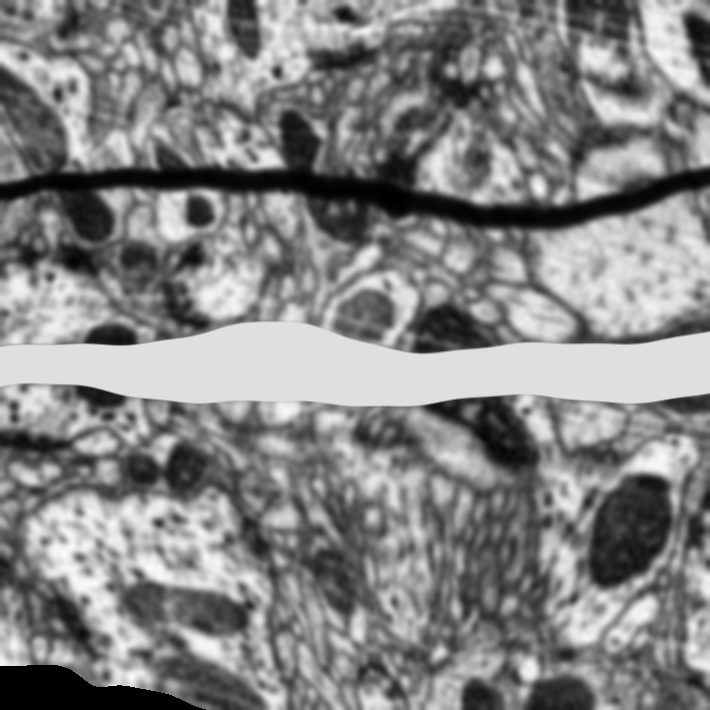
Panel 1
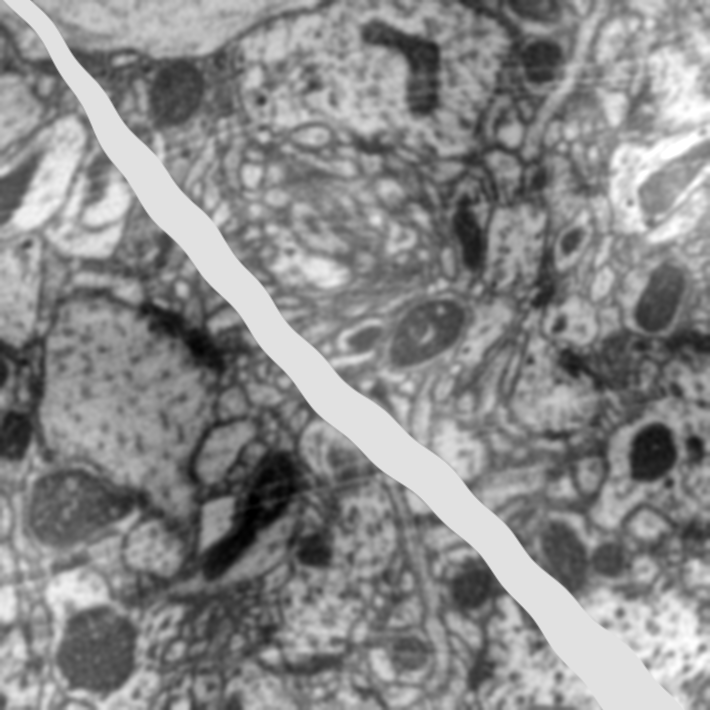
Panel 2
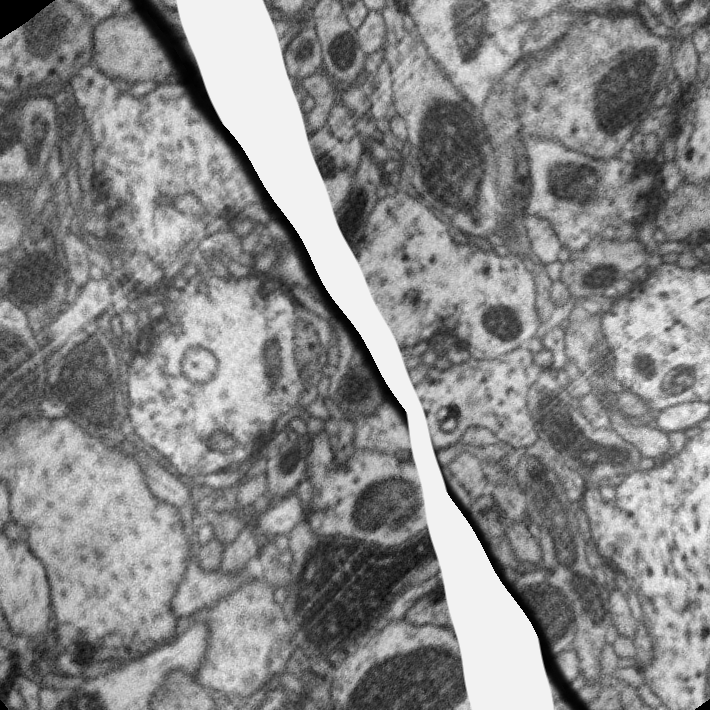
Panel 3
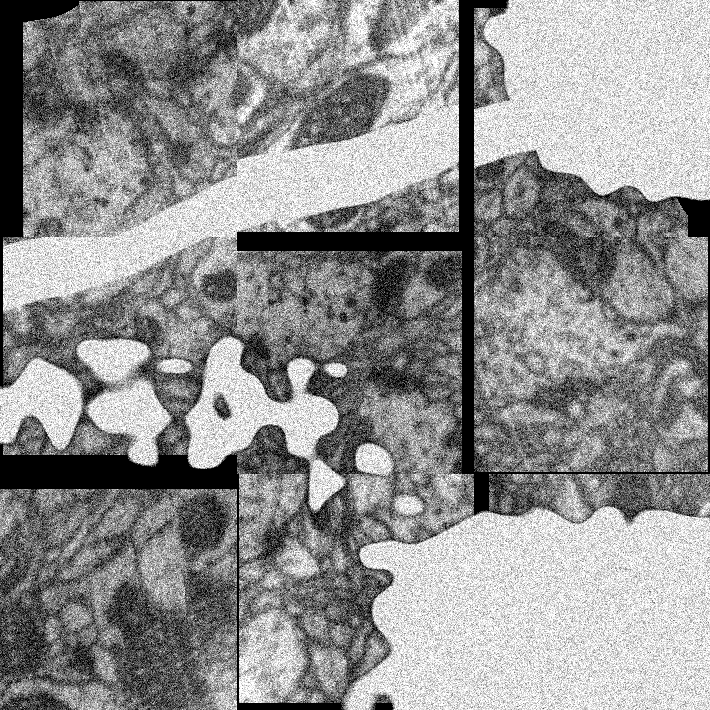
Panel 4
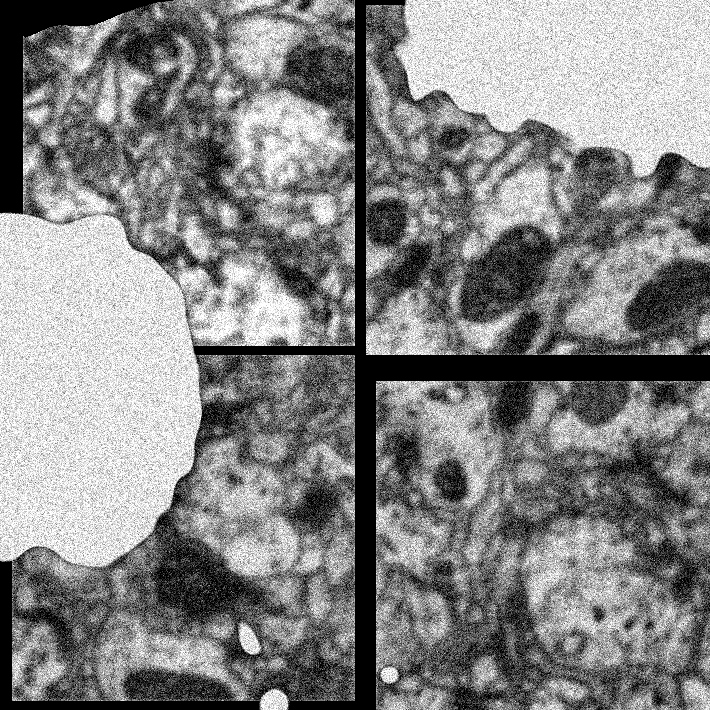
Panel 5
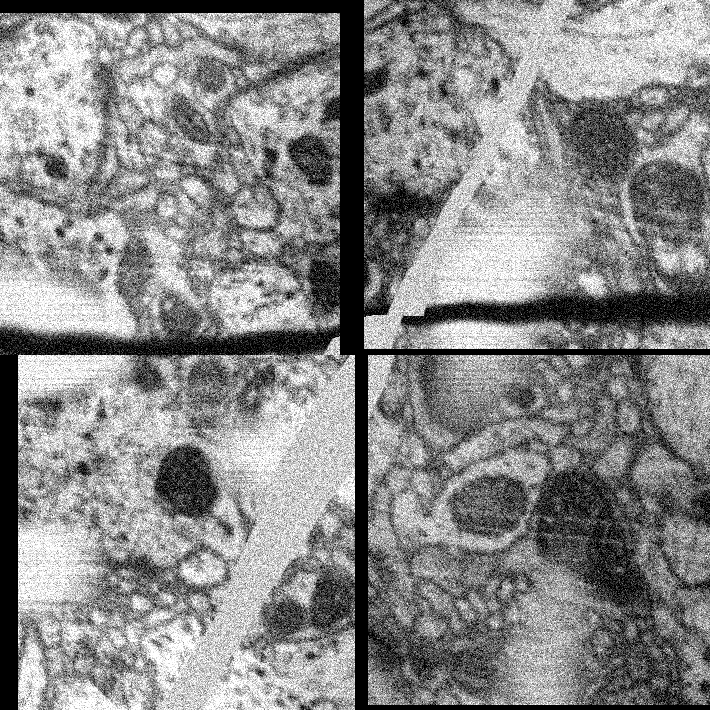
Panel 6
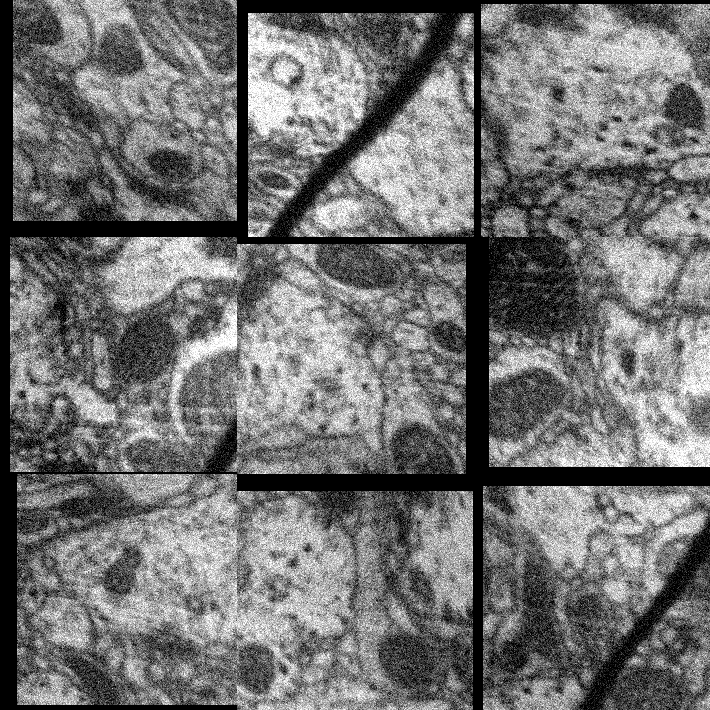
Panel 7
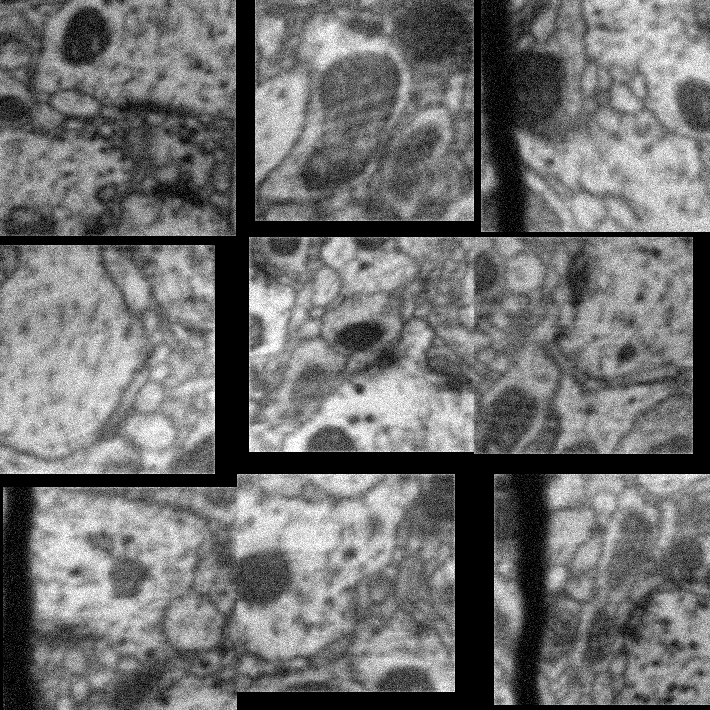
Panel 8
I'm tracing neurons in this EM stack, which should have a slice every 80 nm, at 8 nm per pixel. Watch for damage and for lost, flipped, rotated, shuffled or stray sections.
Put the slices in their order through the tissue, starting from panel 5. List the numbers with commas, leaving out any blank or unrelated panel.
5, 4, 3, 7, 8, 6, 1, 2

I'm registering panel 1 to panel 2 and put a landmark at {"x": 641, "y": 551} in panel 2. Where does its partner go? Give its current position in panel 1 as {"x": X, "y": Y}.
{"x": 108, "y": 461}

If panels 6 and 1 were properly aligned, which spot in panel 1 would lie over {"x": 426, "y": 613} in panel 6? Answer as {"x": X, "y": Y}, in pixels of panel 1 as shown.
{"x": 285, "y": 490}

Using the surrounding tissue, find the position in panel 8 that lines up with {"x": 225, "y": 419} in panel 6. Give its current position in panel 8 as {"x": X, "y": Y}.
{"x": 289, "y": 411}

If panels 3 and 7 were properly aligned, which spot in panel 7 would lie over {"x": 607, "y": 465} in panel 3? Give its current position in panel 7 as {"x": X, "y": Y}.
{"x": 530, "y": 653}

